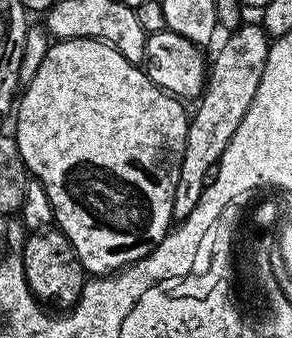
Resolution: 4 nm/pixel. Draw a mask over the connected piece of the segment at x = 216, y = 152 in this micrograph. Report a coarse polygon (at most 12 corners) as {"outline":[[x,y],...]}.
{"outline":[[258,23],[228,35],[187,121],[176,221],[201,202],[265,74]]}

